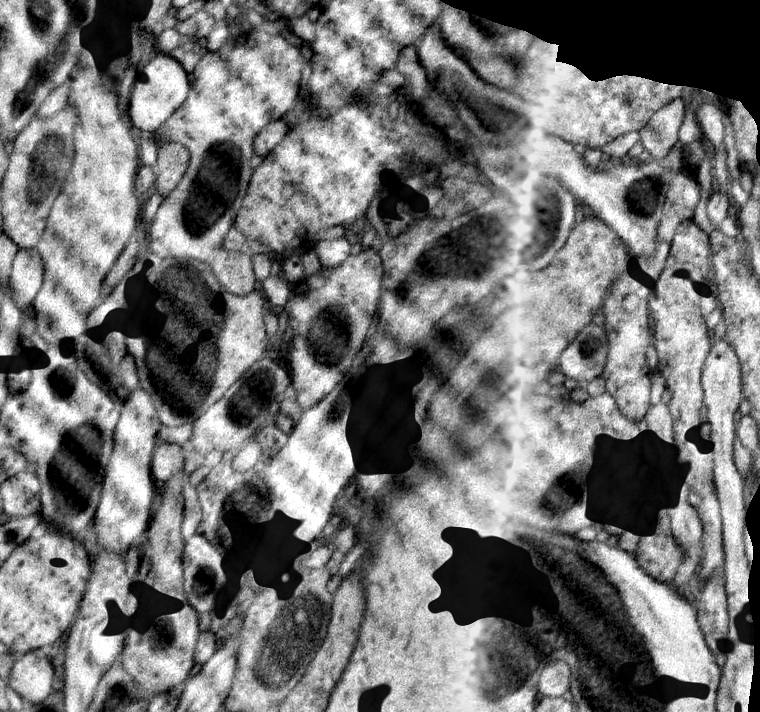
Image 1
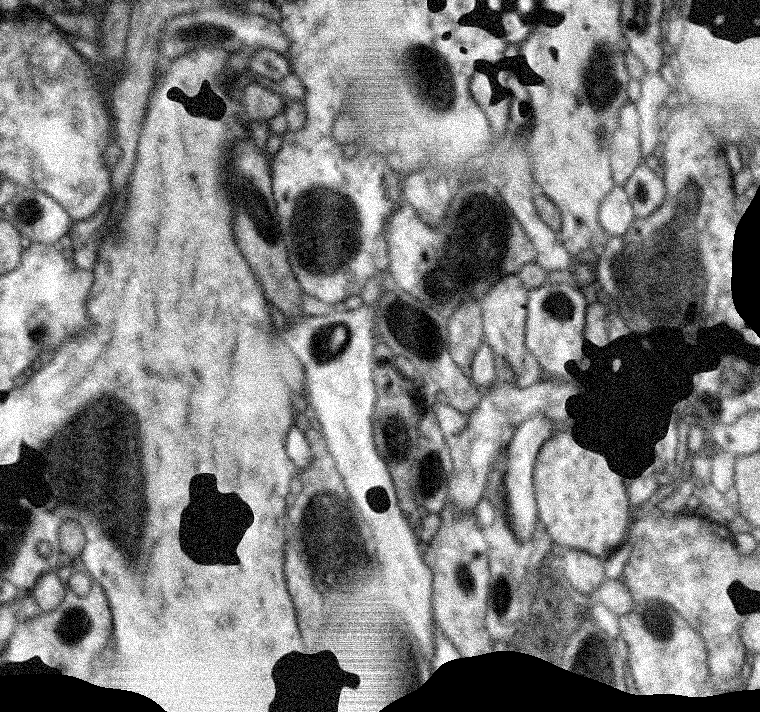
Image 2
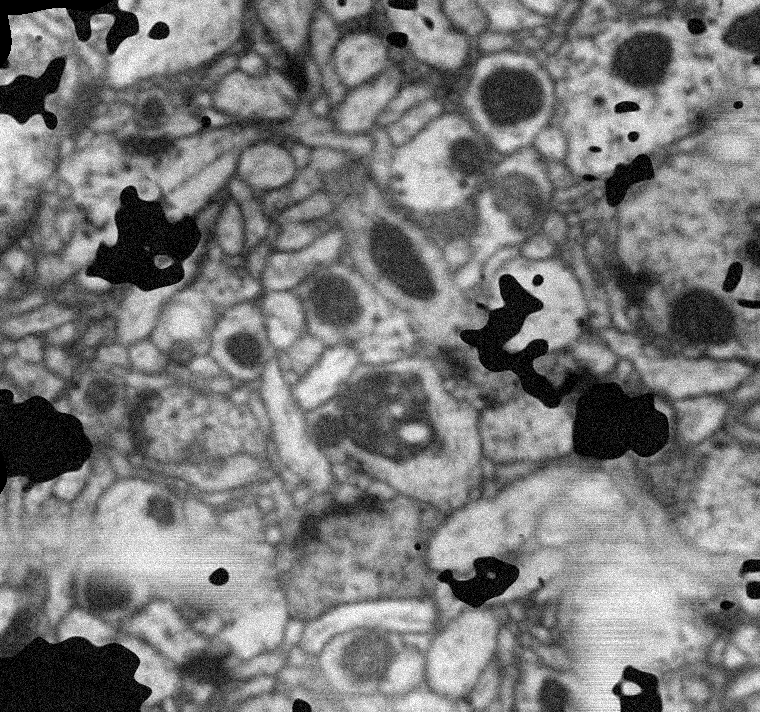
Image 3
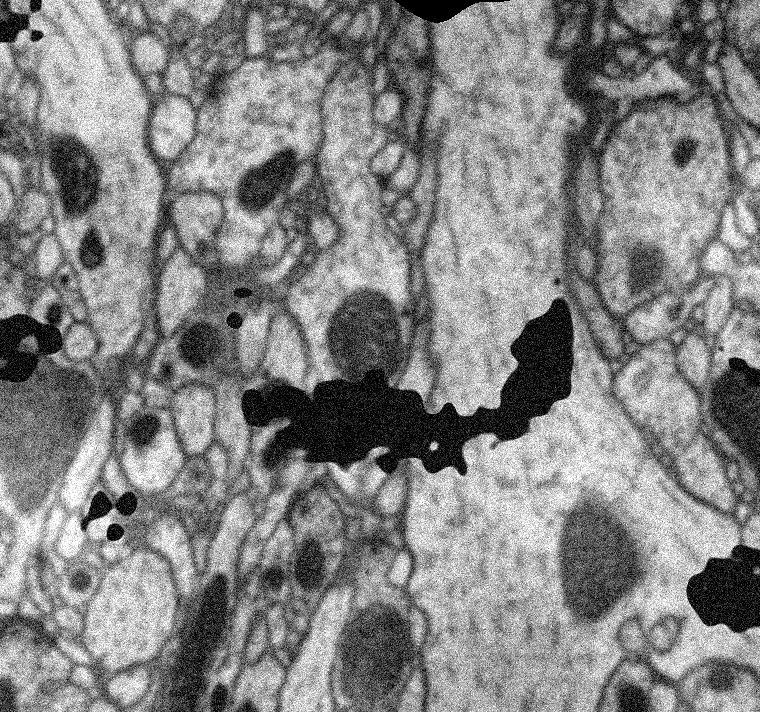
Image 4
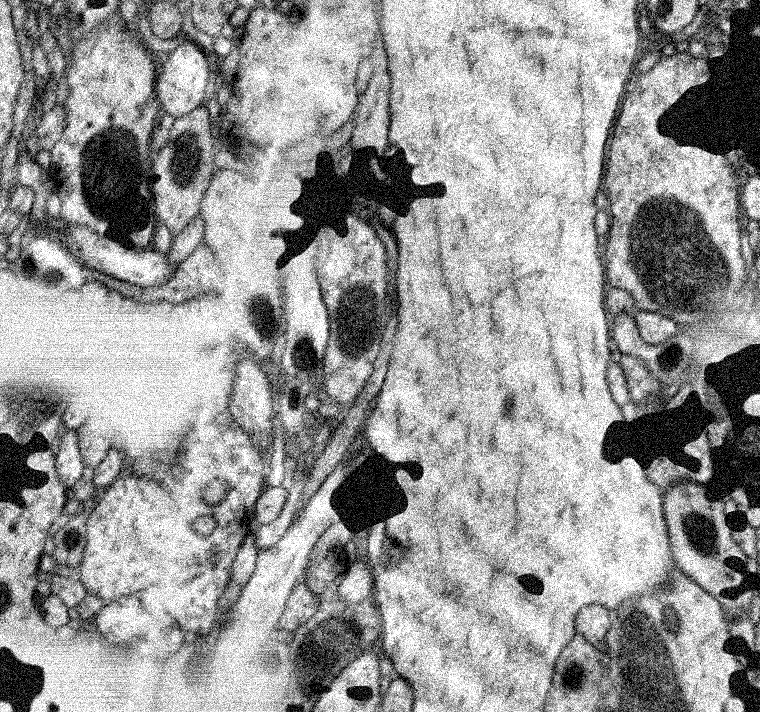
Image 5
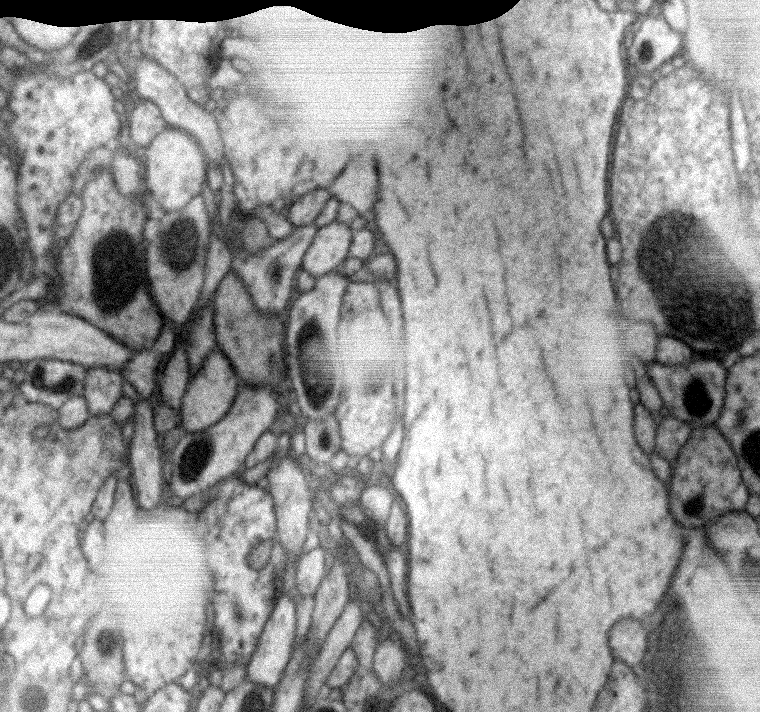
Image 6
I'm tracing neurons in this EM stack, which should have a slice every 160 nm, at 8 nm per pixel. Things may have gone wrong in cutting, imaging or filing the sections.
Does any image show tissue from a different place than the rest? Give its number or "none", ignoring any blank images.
3

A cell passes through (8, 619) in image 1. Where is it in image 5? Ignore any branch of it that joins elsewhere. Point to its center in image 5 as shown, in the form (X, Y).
(128, 531)

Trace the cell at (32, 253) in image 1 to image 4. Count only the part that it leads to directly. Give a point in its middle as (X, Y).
(80, 345)

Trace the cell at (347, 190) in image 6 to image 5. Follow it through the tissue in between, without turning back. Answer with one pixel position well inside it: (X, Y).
(371, 121)

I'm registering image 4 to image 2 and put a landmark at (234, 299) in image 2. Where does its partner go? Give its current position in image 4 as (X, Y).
(463, 403)

